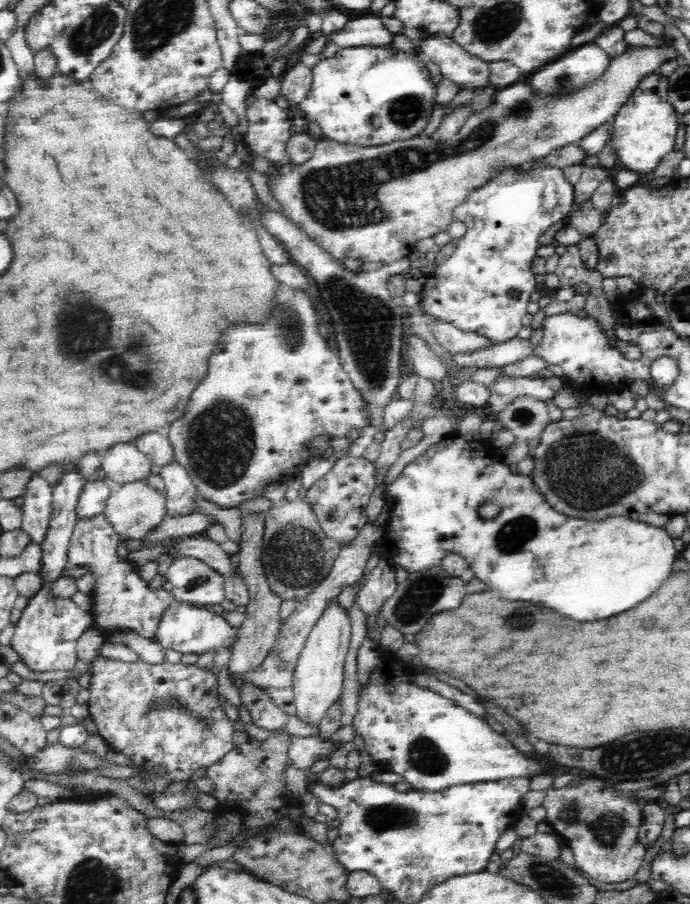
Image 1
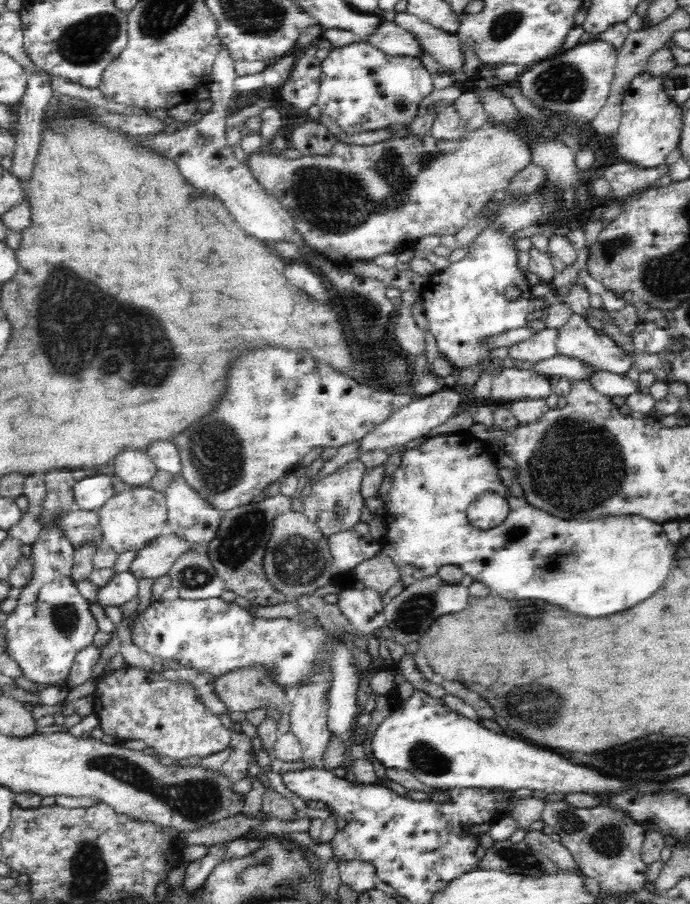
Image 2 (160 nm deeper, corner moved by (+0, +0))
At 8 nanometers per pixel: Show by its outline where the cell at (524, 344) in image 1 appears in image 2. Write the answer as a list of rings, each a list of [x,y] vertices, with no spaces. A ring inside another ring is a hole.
[[[558,328],[540,329],[532,338],[508,347],[508,356],[514,360],[528,360],[534,363],[552,358],[557,355],[556,336]]]

